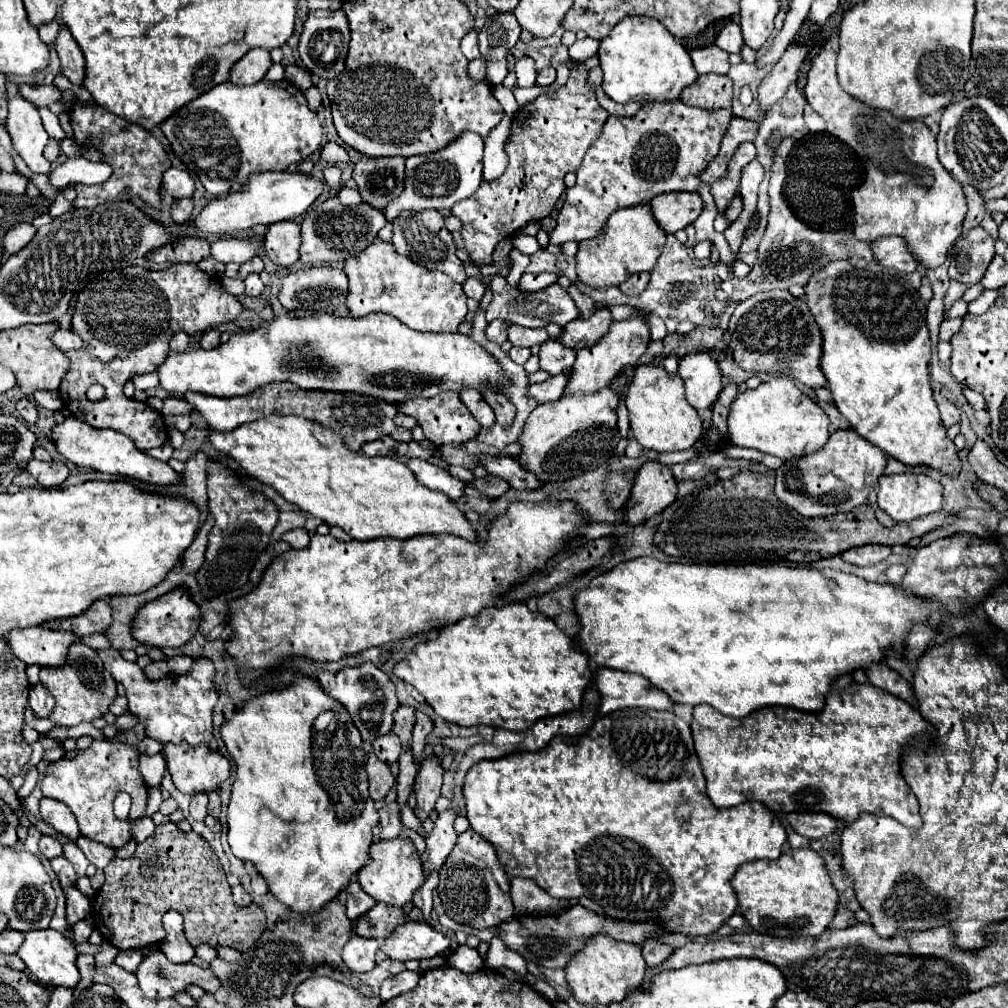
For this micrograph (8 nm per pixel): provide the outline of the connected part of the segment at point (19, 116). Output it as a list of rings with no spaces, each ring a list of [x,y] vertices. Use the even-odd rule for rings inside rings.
[[[21,96],[13,98],[9,102],[9,118],[5,122],[5,128],[11,136],[13,148],[19,152],[25,164],[33,172],[49,174],[51,164],[43,156],[43,148],[49,136],[41,124],[39,110],[27,100],[21,100]]]

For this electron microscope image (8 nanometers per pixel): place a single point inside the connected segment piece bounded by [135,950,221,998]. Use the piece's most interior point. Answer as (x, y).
(158, 978)

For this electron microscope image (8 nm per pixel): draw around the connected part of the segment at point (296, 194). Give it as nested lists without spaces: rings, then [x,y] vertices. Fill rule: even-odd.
[[[261,172],[249,176],[249,180],[227,198],[211,200],[199,214],[195,228],[211,234],[233,234],[239,230],[249,230],[255,224],[275,224],[283,220],[293,220],[301,216],[327,188],[327,182],[311,174],[301,172]]]

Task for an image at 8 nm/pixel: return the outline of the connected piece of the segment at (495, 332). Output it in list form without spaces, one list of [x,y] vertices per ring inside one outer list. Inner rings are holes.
[[[493,320],[489,326],[487,326],[487,338],[497,342],[497,344],[503,344],[507,342],[507,328],[511,326],[511,322],[505,322],[505,320]]]

